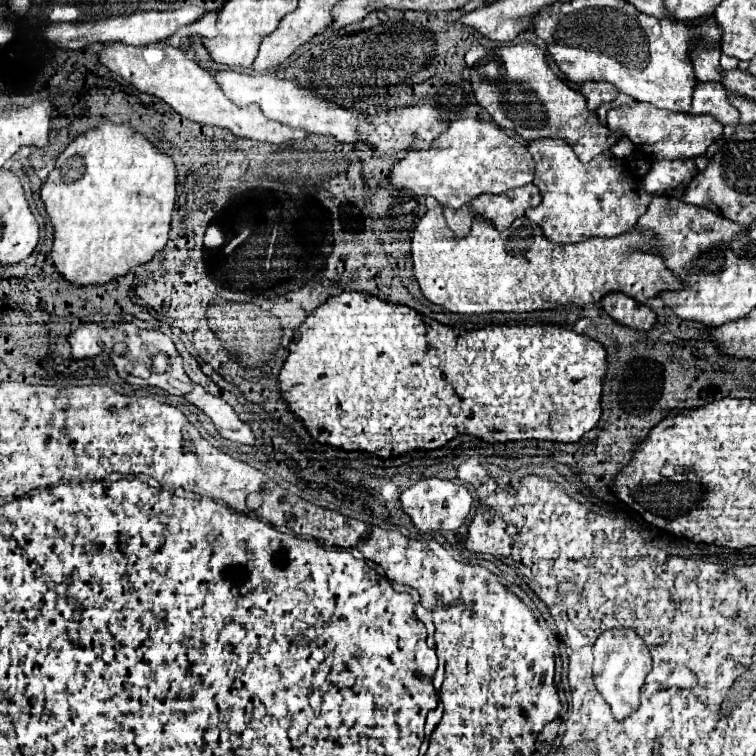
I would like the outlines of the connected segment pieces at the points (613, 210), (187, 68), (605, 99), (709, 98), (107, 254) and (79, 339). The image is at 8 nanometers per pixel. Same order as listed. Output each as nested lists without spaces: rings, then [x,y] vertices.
[[[532,140],[528,150],[536,160],[534,184],[540,190],[542,202],[538,208],[526,210],[526,216],[542,226],[544,236],[556,244],[574,244],[590,236],[612,238],[636,226],[638,218],[648,210],[652,196],[632,180],[622,160],[610,154],[600,154],[588,164],[582,164],[564,140]]]
[[[162,42],[158,46],[164,54],[162,60],[158,64],[148,64],[142,56],[142,48],[124,46],[124,44],[104,44],[104,46],[106,46],[106,50],[98,52],[98,60],[110,72],[122,76],[126,82],[136,86],[140,92],[146,92],[146,94],[152,94],[152,96],[164,100],[166,104],[170,104],[174,108],[174,112],[178,112],[180,116],[184,116],[192,122],[228,128],[236,136],[244,136],[244,138],[252,138],[252,140],[260,140],[260,142],[270,142],[270,144],[282,144],[282,142],[288,142],[288,140],[302,140],[302,138],[308,136],[302,130],[292,130],[292,128],[288,128],[280,122],[268,120],[260,112],[258,104],[248,104],[248,106],[240,108],[234,102],[230,102],[224,96],[224,92],[220,90],[220,86],[212,80],[212,76],[206,70],[202,70],[180,48],[174,48],[166,42]]]
[[[582,82],[578,86],[578,92],[582,96],[586,96],[590,112],[596,112],[602,104],[614,102],[616,96],[620,94],[620,92],[616,92],[616,86],[608,84],[608,82]]]
[[[696,82],[688,114],[710,114],[724,126],[736,126],[736,108],[728,104],[726,88],[720,82]]]
[[[104,118],[96,128],[74,138],[58,156],[54,170],[42,184],[40,196],[54,226],[52,260],[56,270],[72,284],[104,284],[130,268],[146,264],[168,242],[170,216],[176,200],[176,162],[160,152],[144,134],[130,124],[116,124]]]
[[[86,324],[74,332],[72,360],[94,358],[100,354],[100,336],[104,336],[104,328],[96,324]]]

